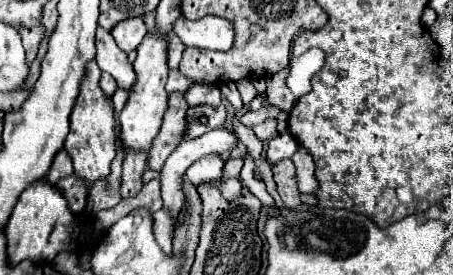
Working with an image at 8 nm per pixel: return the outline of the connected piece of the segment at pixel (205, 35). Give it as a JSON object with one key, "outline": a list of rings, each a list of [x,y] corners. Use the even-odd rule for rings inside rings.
{"outline":[[[179,17],[175,23],[177,37],[187,47],[213,49],[213,51],[229,51],[233,47],[233,27],[227,19],[221,17],[203,17],[199,21],[189,21]]]}

